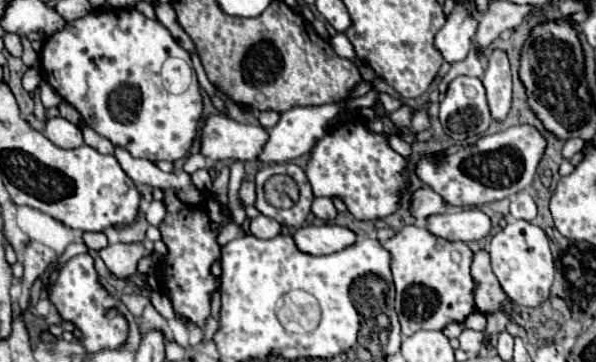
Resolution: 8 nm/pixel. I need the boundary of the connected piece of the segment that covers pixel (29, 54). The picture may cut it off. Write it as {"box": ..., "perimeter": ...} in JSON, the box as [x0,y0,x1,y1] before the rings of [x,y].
{"box":[21,38,39,66],"perimeter":[[[23,38],[23,56],[21,56],[21,60],[23,60],[27,66],[33,66],[33,64],[39,60],[37,52],[31,48],[31,42],[29,42],[27,38]]]}

